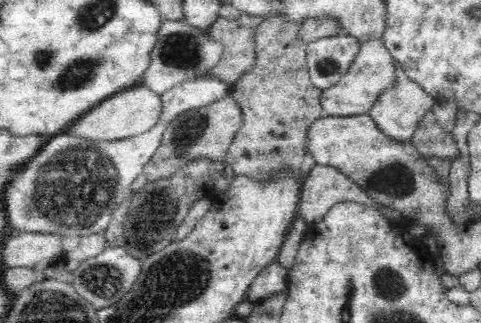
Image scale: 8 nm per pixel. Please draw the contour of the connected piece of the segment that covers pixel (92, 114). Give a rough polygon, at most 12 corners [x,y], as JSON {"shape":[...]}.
{"shape":[[144,82],[89,108],[63,133],[115,141],[149,131],[161,96]]}

